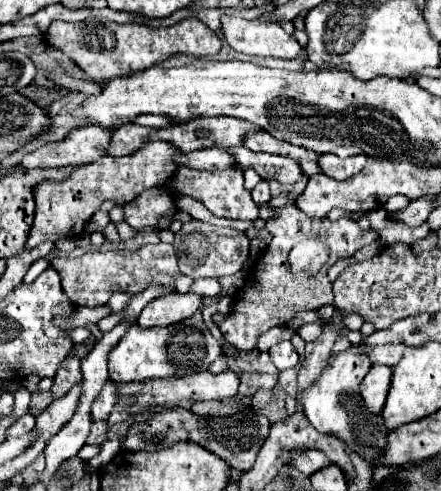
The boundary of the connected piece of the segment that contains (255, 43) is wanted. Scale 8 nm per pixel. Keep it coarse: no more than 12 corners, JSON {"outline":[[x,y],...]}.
{"outline":[[222,16],[228,44],[246,54],[296,58],[278,22]]}

